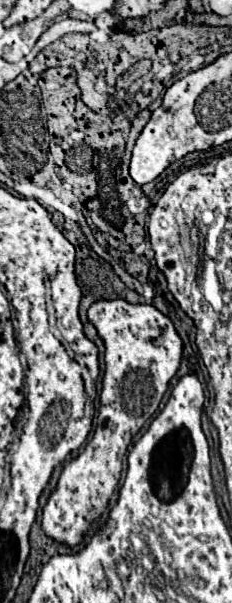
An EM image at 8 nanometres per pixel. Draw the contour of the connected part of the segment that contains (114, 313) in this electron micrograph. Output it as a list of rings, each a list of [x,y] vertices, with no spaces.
[[[98,300],[88,312],[88,322],[104,340],[104,378],[100,408],[92,440],[68,464],[64,464],[56,488],[42,510],[42,530],[56,542],[76,546],[88,528],[88,516],[98,518],[118,486],[122,458],[128,452],[132,436],[152,418],[168,390],[172,376],[178,372],[182,358],[182,340],[170,318],[150,304],[130,304],[126,300]]]

